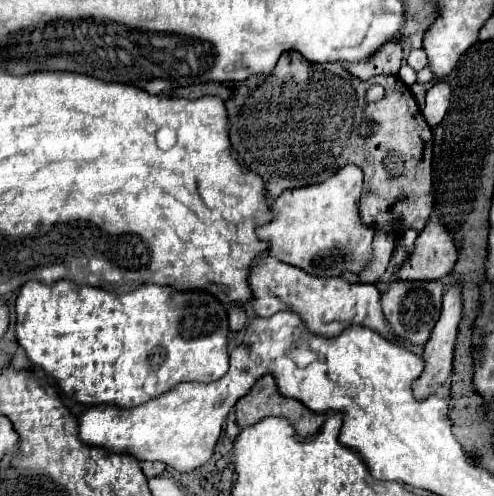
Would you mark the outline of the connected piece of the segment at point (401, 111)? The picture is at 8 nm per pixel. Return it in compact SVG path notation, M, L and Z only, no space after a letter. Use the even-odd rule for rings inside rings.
M284 52L272 76L250 76L240 84L192 84L188 88L176 88L170 96L190 100L194 94L198 94L198 98L210 94L224 100L232 148L244 158L252 172L262 176L266 200L274 200L280 192L290 188L320 184L346 164L356 164L364 172L364 190L360 200L362 224L390 234L402 234L408 228L422 232L426 226L432 214L432 130L428 122L424 122L410 88L398 76L374 76L370 80L360 80L338 62L316 64L308 62L298 52ZM372 84L382 84L386 88L386 96L376 104L368 104L364 98L366 88ZM388 150L410 150L410 168L406 168L398 178L390 178L382 168L382 158L388 154Z

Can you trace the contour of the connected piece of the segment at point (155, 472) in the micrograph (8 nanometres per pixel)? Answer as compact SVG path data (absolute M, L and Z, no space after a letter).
M142 462L142 472L146 474L146 478L156 478L160 474L164 474L166 464L162 462Z

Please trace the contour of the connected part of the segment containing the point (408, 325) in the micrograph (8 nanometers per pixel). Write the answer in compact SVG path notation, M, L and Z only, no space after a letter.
M396 280L392 282L392 286L382 294L382 310L398 338L408 340L412 344L426 344L434 324L438 322L444 288L446 286L442 280L422 280L422 282Z

